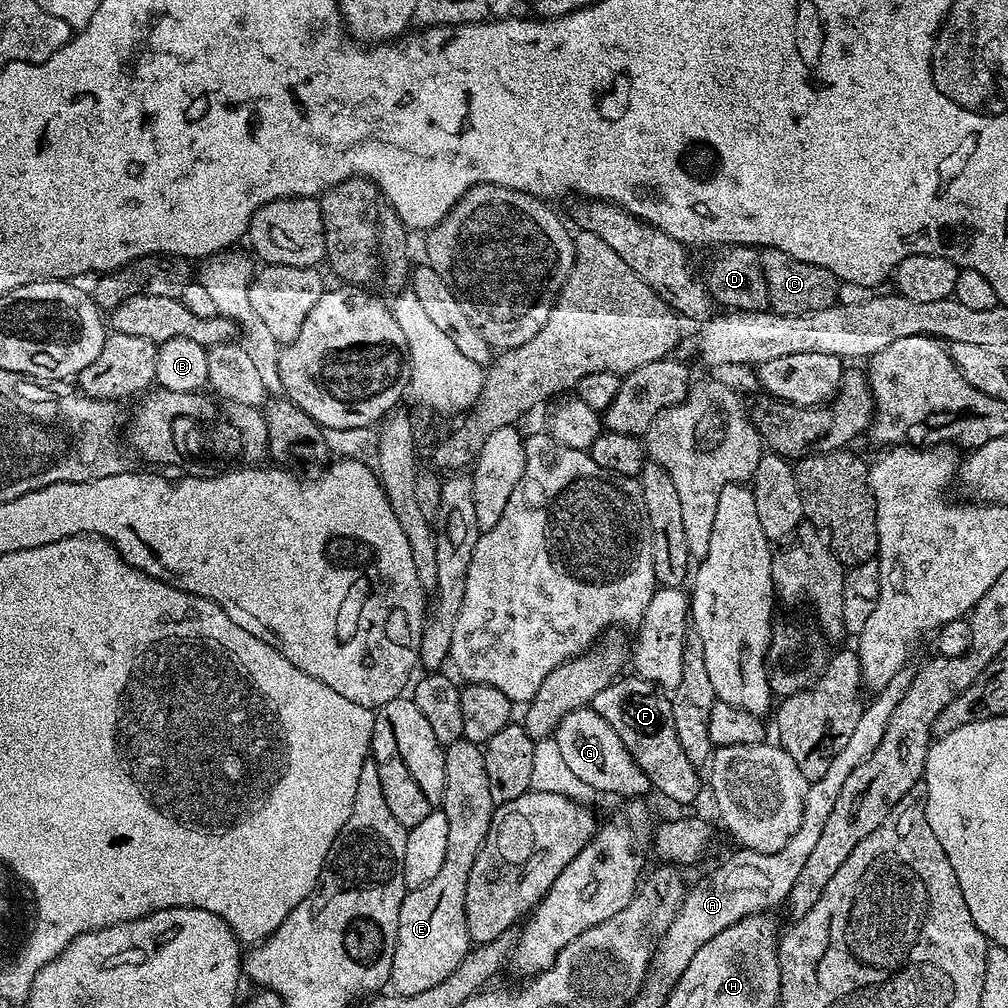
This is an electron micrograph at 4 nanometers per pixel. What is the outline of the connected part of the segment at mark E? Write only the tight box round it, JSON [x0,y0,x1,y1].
[390,739,494,996]

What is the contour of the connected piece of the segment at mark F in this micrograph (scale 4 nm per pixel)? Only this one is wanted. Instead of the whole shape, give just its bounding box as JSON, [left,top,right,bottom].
[591,674,700,804]

